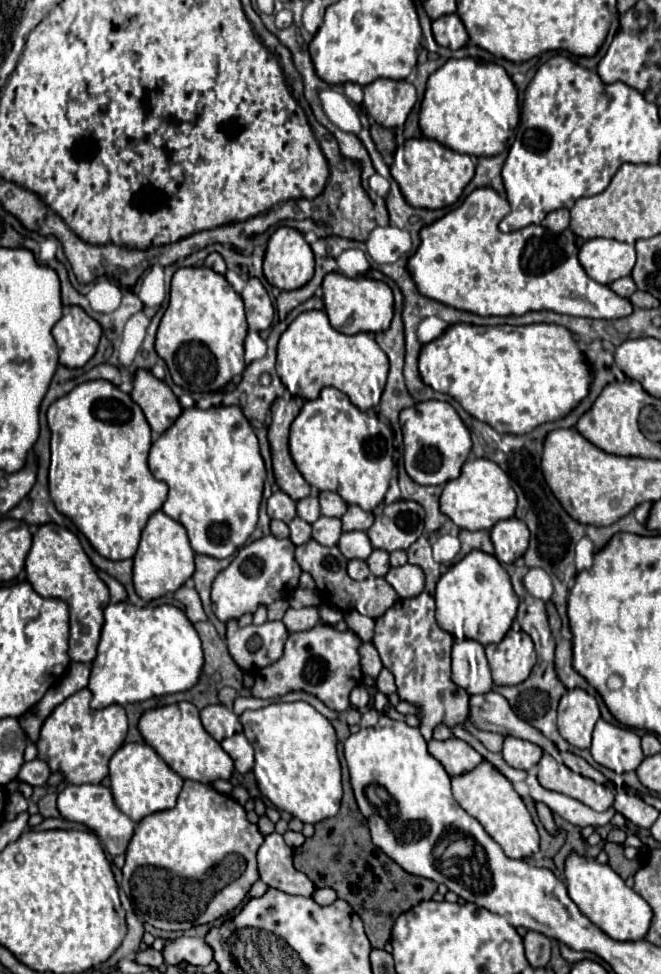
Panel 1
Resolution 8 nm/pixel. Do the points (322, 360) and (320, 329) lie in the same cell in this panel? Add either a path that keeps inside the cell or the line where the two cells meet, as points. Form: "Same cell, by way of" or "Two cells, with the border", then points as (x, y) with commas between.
Same cell, by way of (327, 357), (316, 348), (311, 338)

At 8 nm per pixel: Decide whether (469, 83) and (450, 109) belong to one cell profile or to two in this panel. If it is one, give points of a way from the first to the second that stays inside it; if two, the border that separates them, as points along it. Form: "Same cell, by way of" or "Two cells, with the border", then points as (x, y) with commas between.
Same cell, by way of (457, 97)

